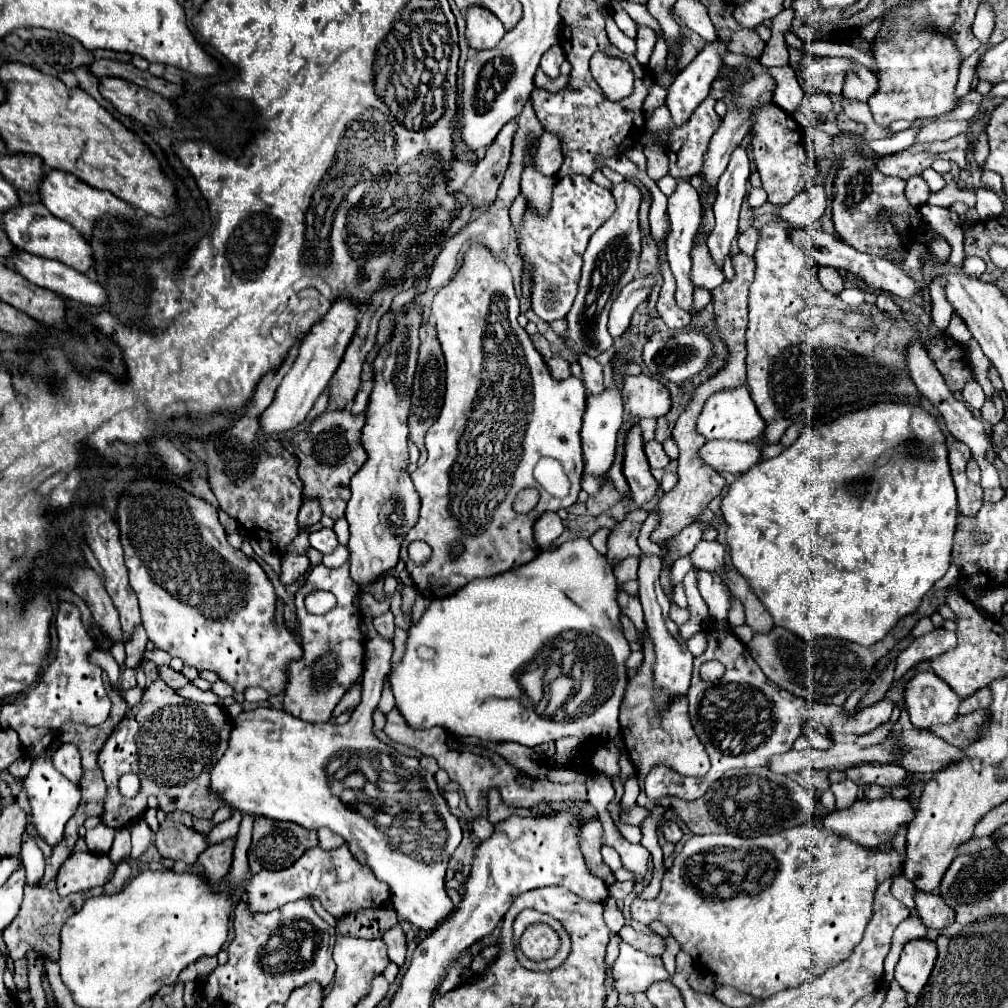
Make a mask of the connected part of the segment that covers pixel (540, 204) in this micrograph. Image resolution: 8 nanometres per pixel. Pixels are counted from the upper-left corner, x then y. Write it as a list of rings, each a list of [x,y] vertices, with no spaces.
[[[528,158],[526,170],[522,174],[522,196],[526,198],[526,204],[536,210],[536,214],[544,216],[548,214],[548,206],[550,206],[550,198],[552,198],[552,190],[558,182],[556,176],[542,176],[540,172],[536,174],[536,170],[532,170],[532,158]]]

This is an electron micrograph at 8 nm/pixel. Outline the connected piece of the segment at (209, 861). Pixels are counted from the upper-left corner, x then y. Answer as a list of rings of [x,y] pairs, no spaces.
[[[234,838],[210,846],[200,854],[198,866],[202,868],[202,874],[206,874],[208,882],[222,882],[226,878],[232,864],[232,848],[234,848]]]

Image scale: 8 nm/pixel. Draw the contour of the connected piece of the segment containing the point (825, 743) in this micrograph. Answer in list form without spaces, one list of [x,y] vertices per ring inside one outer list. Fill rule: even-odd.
[[[806,722],[802,728],[804,728],[804,732],[806,732],[810,744],[812,744],[816,750],[828,750],[828,748],[834,744],[830,736],[822,736],[822,734],[818,734],[818,732],[812,728],[810,722]]]

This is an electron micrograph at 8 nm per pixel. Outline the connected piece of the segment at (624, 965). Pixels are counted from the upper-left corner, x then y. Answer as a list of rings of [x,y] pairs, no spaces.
[[[620,944],[620,956],[614,966],[614,988],[618,992],[638,992],[646,990],[652,982],[668,980],[668,972],[660,956],[650,956],[632,948],[630,944]]]

